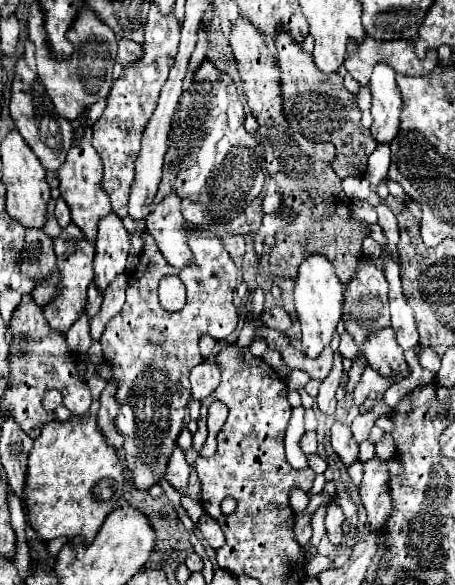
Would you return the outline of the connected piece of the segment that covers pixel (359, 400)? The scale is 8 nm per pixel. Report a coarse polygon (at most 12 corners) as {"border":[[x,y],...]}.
{"border":[[367,366],[353,404],[363,406],[371,392],[385,394],[393,382]]}

